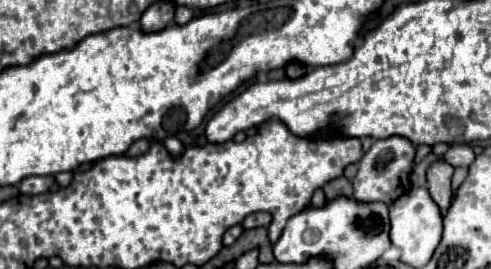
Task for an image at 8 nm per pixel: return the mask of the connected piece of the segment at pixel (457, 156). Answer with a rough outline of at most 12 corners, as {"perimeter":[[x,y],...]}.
{"perimeter":[[450,145],[444,161],[452,167],[468,167],[474,161],[470,145]]}

